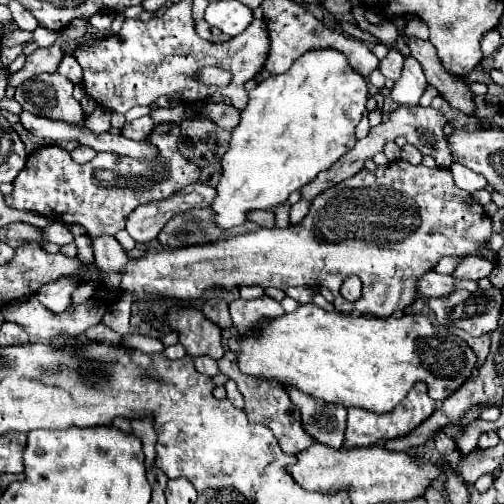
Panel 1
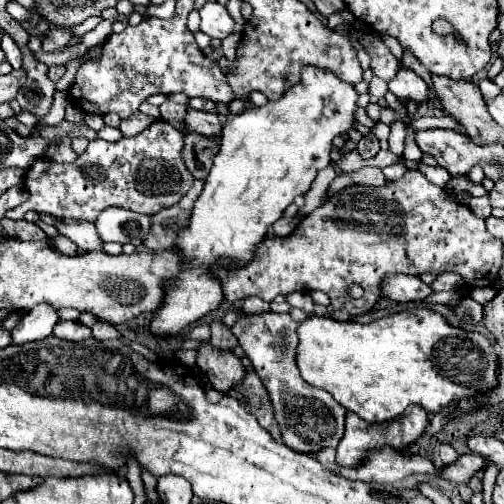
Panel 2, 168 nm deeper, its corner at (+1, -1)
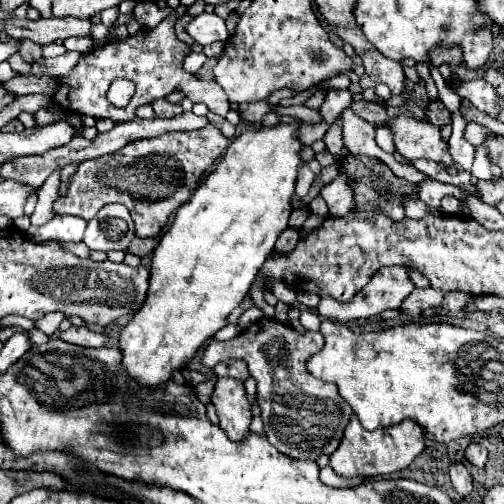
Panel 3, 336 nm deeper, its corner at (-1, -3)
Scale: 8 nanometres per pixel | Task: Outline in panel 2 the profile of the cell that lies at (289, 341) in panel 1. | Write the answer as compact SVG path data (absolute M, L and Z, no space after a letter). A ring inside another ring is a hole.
M412 308L398 314L390 314L370 324L338 322L326 316L308 316L298 324L298 350L296 366L300 376L334 396L346 410L356 412L366 422L386 422L398 418L410 404L422 406L426 412L448 412L460 398L486 392L494 386L498 356L494 344L478 334L464 332L450 326L442 314L428 308Z

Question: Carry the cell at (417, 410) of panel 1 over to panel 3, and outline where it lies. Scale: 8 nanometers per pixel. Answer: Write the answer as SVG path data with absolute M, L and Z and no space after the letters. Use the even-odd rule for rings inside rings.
M352 416L348 428L344 430L344 438L340 446L330 456L330 468L344 478L354 478L354 476L380 478L380 476L398 472L402 468L408 468L410 462L422 450L424 450L424 430L412 420L402 420L402 424L396 424L390 428L376 428L368 432L362 428L360 420Z

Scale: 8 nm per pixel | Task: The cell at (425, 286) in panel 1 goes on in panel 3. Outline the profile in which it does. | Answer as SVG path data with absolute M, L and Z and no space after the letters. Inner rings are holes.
M384 266L380 268L372 280L350 300L350 302L338 302L332 296L324 296L318 302L318 314L326 320L334 320L334 322L350 322L356 318L368 318L368 316L378 316L384 310L396 310L400 308L402 300L414 290L414 284L408 278L408 270L404 266Z

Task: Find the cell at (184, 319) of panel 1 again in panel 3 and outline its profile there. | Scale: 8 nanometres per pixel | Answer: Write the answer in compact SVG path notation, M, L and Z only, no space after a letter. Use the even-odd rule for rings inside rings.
M218 378L212 394L212 404L220 416L220 428L224 428L228 438L234 442L246 440L250 434L248 426L252 422L252 412L244 384L232 378Z

